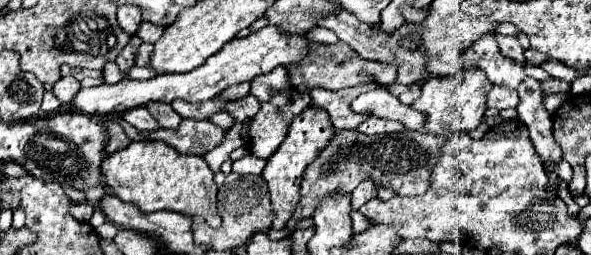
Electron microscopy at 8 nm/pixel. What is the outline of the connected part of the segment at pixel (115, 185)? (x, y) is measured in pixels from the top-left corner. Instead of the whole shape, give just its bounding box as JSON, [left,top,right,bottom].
[101,142,221,228]

